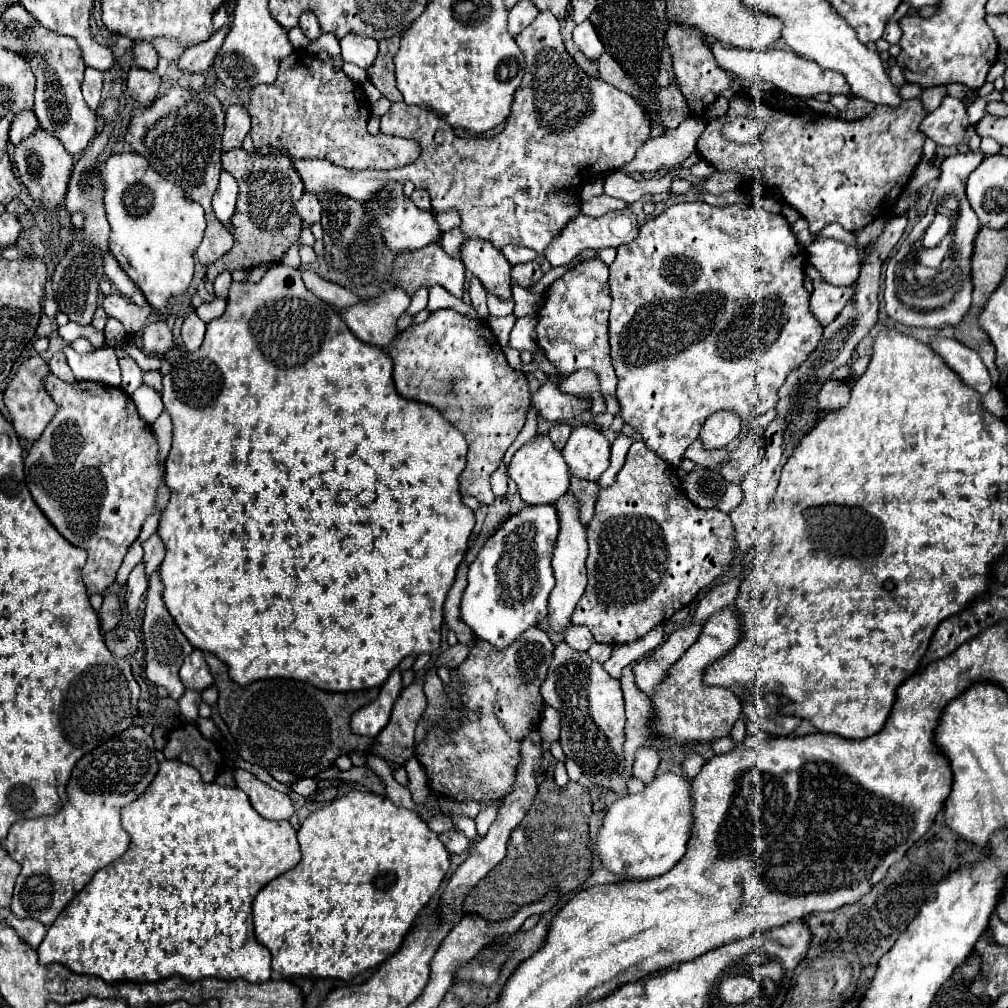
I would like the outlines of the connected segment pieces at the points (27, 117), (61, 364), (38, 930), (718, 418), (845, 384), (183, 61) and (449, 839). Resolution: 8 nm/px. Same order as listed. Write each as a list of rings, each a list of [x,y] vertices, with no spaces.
[[[22,111],[14,123],[12,123],[12,129],[10,129],[10,143],[12,145],[20,145],[26,137],[34,135],[38,131],[38,119],[34,115],[34,111]]]
[[[57,352],[56,355],[48,361],[48,367],[50,367],[50,371],[52,371],[56,377],[60,377],[62,381],[66,381],[66,383],[76,382],[74,375],[71,375],[71,369],[63,352]]]
[[[8,915],[6,925],[10,925],[18,933],[18,937],[24,943],[28,943],[32,949],[38,949],[40,941],[46,935],[46,927],[42,923],[38,923],[36,919],[18,919],[14,915]]]
[[[732,411],[710,415],[700,431],[700,441],[706,449],[722,449],[730,445],[742,431],[742,419]]]
[[[826,381],[824,387],[818,393],[818,405],[824,411],[834,411],[840,409],[848,403],[848,393],[850,393],[852,383],[850,381]]]
[[[230,25],[218,29],[208,41],[188,47],[188,49],[182,53],[182,57],[178,59],[178,65],[180,65],[182,69],[192,71],[192,73],[202,73],[204,69],[208,69],[208,67],[212,65],[216,53],[220,51],[220,47],[222,47],[228,31],[230,31]]]
[[[450,829],[450,831],[442,833],[440,841],[446,845],[448,853],[464,853],[470,847],[470,839],[458,829]]]

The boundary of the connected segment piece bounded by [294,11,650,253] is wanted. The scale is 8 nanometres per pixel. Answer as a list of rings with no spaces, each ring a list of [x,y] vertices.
[[[540,11],[538,17],[516,37],[516,43],[526,57],[526,71],[520,87],[516,89],[506,127],[500,135],[490,139],[458,137],[454,135],[452,127],[434,111],[400,101],[394,103],[386,115],[382,115],[380,131],[398,137],[414,137],[422,147],[422,155],[416,163],[392,171],[354,171],[338,167],[330,161],[294,161],[294,169],[302,177],[304,189],[314,195],[320,191],[334,191],[356,201],[368,201],[390,181],[402,185],[412,181],[414,187],[426,189],[430,193],[434,213],[446,209],[456,209],[460,213],[460,229],[468,239],[482,239],[498,249],[506,245],[524,245],[536,253],[542,253],[546,247],[550,247],[552,239],[556,239],[562,229],[580,213],[578,189],[586,181],[618,171],[630,163],[636,155],[636,149],[648,141],[650,123],[646,121],[644,111],[634,97],[608,85],[600,77],[588,77],[574,63],[562,43],[560,23],[550,11]]]

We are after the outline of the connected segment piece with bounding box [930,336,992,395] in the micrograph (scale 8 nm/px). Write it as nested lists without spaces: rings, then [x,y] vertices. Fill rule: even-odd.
[[[939,336],[932,337],[930,345],[945,363],[962,377],[962,381],[968,387],[976,389],[982,395],[986,395],[990,391],[990,387],[992,387],[990,375],[974,349],[962,345],[955,338]]]

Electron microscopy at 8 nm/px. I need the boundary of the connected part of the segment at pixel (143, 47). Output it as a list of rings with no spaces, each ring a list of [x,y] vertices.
[[[136,43],[134,49],[132,49],[132,53],[134,53],[136,65],[140,69],[154,71],[158,67],[158,53],[156,53],[156,49],[150,43]]]

